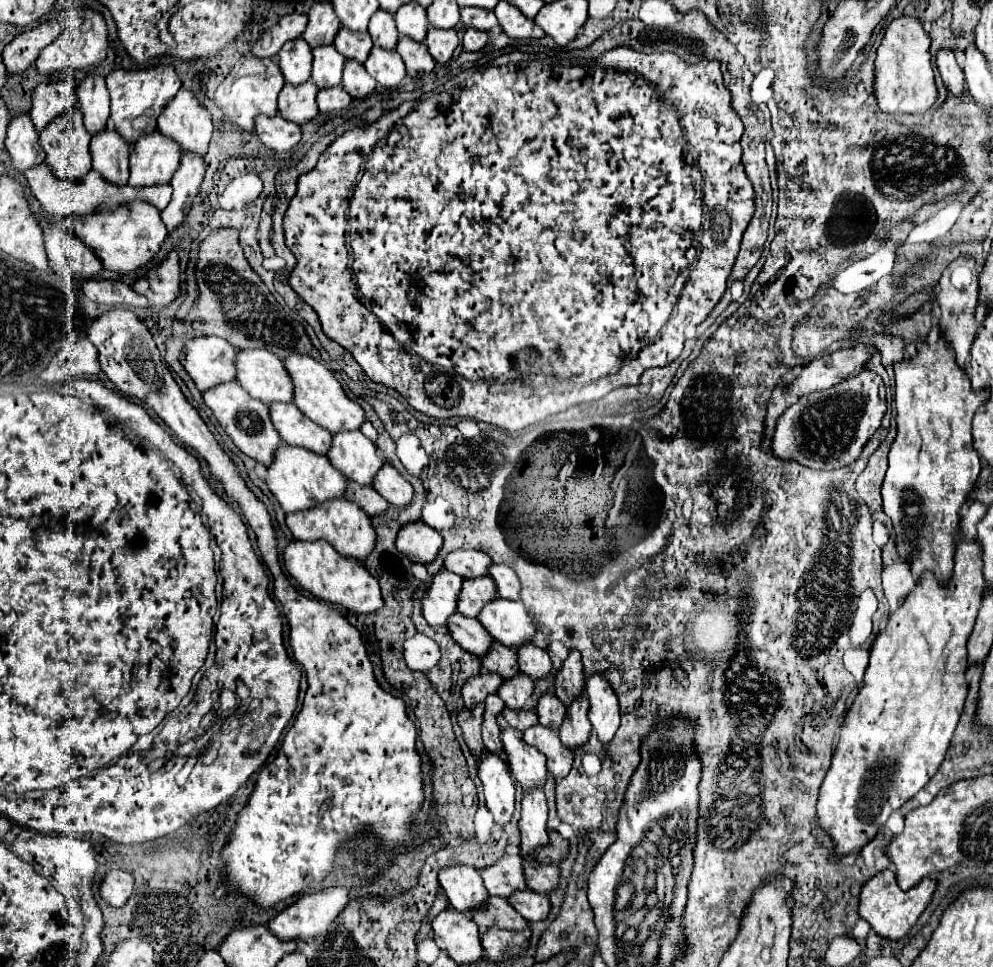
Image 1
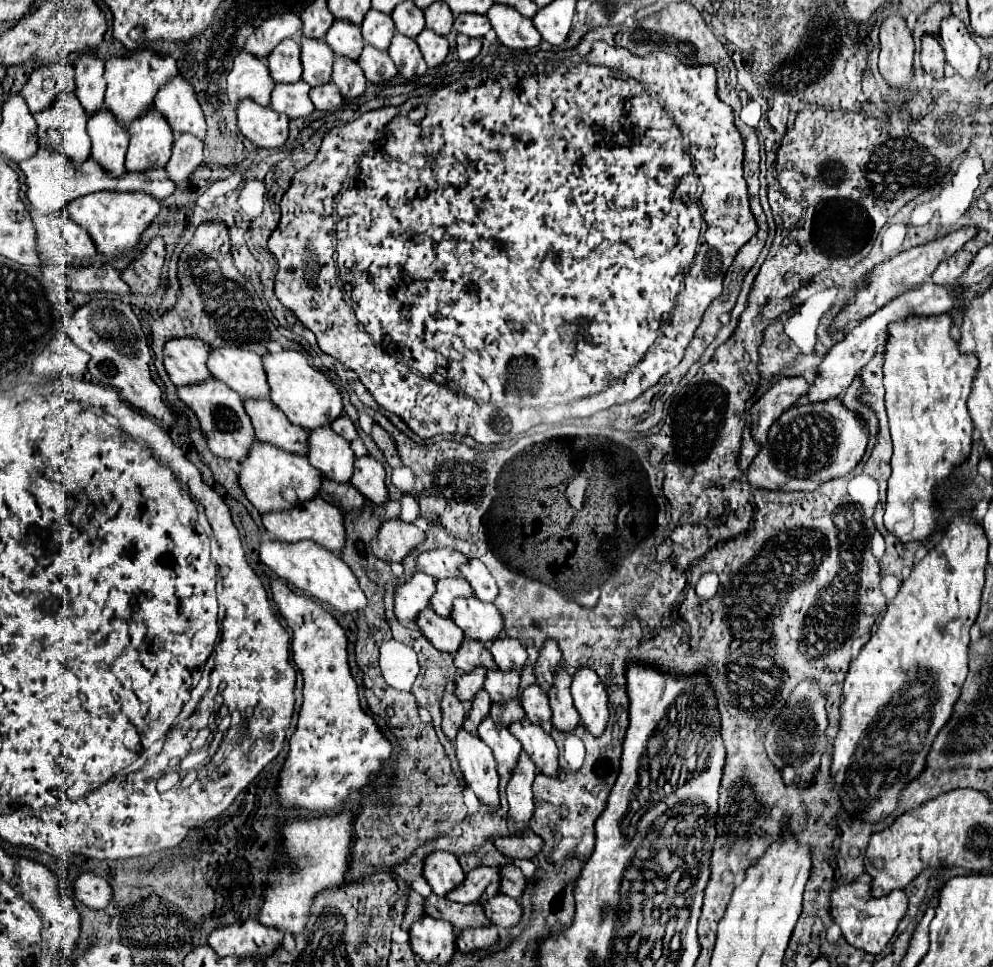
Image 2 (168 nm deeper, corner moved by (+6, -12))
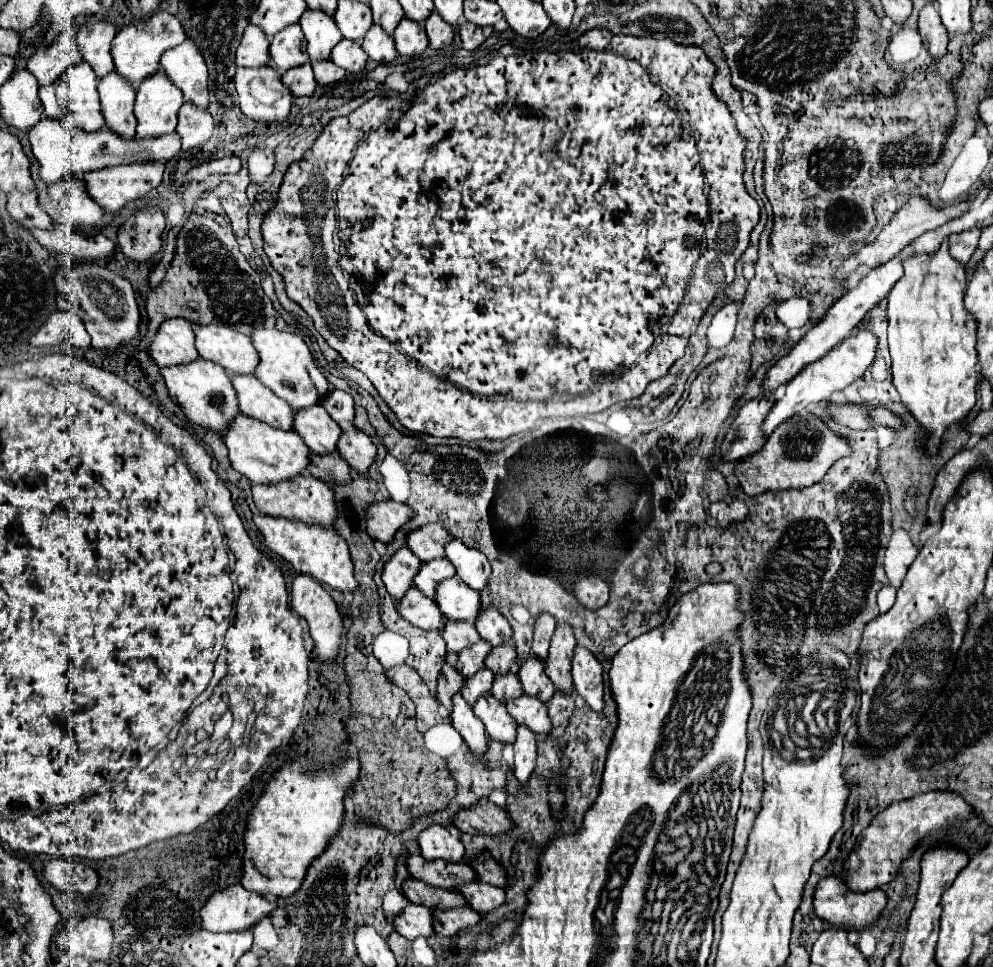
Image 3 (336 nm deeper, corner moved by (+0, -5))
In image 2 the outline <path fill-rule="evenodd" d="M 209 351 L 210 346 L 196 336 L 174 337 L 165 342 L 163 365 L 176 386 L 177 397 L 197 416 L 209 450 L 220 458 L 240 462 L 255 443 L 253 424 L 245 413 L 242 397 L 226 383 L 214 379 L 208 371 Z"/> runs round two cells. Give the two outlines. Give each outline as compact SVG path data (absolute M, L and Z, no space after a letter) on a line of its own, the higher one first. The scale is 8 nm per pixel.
M196 336L174 337L165 342L163 365L176 387L206 382L211 372L207 369L210 346Z
M211 376L206 382L176 387L176 395L197 416L200 431L205 435L207 446L214 455L239 462L246 458L256 437L253 424L243 408L242 397L236 391Z

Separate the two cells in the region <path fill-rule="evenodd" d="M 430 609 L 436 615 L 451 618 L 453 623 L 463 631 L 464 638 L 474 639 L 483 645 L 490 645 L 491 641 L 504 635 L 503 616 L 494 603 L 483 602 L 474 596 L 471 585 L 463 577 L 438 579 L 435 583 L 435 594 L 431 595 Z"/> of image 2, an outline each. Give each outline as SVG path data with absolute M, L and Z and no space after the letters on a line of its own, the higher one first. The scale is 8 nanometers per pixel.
M463 577L438 579L435 583L435 594L431 595L430 609L436 615L450 618L454 599L458 597L472 597L471 585Z
M475 596L455 598L450 618L463 631L464 638L486 646L504 635L503 616L495 604L483 602Z

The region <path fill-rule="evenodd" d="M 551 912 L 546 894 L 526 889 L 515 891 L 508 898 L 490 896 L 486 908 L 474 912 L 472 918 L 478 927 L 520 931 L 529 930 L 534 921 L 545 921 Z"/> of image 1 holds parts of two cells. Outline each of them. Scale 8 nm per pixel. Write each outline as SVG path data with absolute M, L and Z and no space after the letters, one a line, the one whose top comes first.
M529 888L525 891L515 891L508 900L517 913L531 923L545 921L551 912L551 903L546 894Z
M490 896L486 908L474 912L472 918L478 927L497 927L511 931L529 930L530 928L530 922L517 913L505 897Z

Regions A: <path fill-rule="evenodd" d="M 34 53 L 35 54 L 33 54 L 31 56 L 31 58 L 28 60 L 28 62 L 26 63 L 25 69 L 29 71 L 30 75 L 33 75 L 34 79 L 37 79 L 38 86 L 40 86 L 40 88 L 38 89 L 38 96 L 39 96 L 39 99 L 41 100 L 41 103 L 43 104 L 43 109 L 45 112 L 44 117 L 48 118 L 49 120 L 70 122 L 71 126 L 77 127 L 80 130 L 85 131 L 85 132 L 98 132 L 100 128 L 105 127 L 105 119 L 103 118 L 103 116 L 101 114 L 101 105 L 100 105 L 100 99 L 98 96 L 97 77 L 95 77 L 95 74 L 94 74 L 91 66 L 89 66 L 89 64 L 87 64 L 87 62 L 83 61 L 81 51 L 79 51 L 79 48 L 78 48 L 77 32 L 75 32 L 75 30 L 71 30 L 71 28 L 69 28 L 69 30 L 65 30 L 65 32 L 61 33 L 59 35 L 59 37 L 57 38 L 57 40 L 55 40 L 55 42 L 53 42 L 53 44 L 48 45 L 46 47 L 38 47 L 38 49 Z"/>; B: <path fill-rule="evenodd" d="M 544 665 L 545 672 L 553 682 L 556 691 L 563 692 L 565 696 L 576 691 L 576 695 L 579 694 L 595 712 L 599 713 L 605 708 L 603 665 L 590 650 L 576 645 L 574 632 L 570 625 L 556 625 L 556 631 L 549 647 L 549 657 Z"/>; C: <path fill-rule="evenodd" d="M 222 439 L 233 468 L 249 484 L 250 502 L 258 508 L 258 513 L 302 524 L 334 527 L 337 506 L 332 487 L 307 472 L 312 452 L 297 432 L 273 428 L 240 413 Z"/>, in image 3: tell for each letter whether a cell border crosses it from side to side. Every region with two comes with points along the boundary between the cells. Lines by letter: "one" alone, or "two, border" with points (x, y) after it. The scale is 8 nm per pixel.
A: two, border (82, 61), (70, 66), (53, 83), (40, 87)
B: two, border (576, 645), (570, 661), (570, 672), (574, 690)
C: two, border (306, 472), (272, 485), (251, 482), (249, 484)

